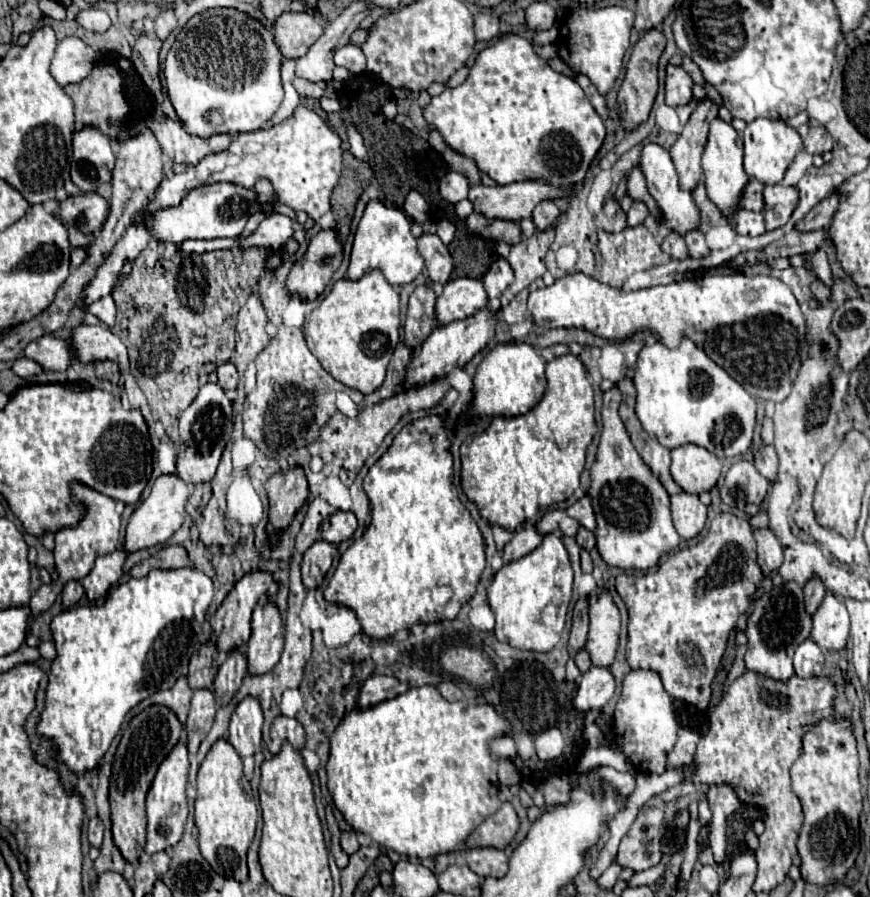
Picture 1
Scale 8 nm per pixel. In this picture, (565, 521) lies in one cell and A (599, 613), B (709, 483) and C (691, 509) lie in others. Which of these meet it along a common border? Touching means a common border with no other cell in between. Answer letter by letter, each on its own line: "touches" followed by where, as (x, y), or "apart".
A: apart
B: apart
C: apart

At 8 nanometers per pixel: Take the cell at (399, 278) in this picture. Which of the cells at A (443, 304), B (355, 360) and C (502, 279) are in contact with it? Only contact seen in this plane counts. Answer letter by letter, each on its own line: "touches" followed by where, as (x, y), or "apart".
A: apart
B: touches (371, 272)
C: apart

